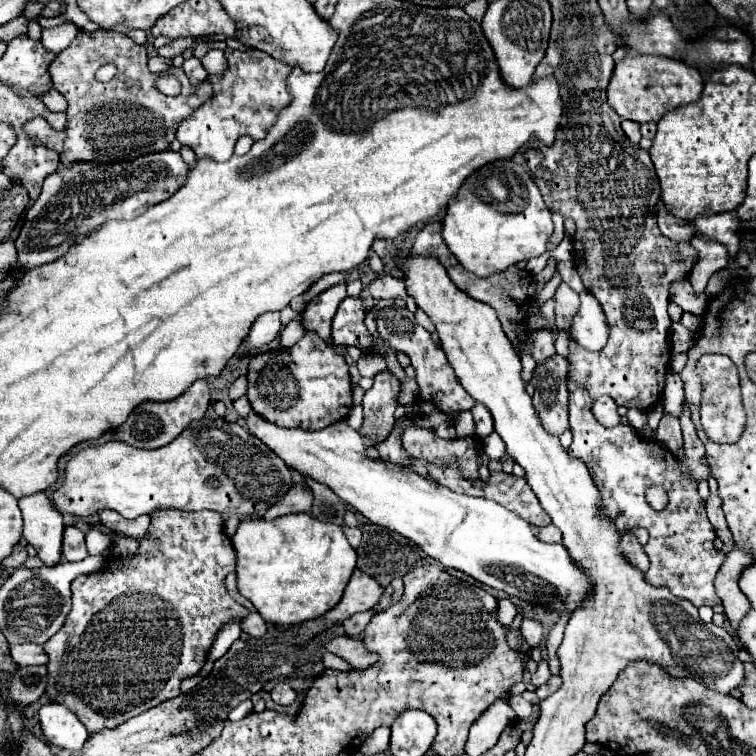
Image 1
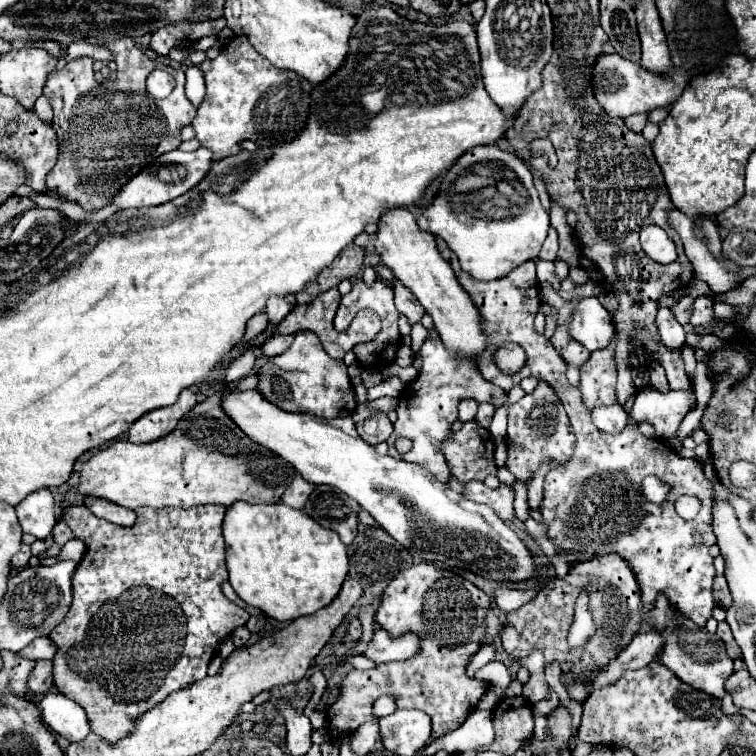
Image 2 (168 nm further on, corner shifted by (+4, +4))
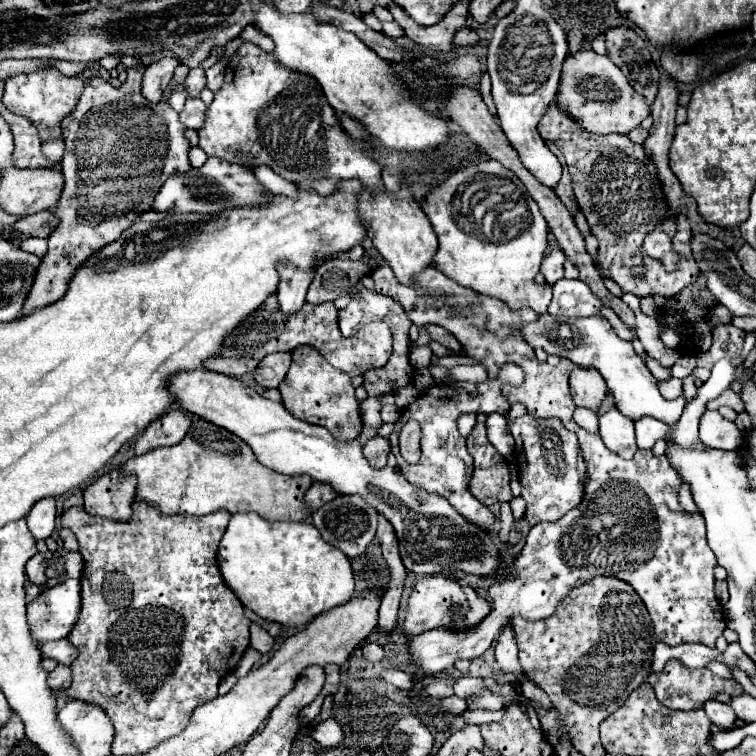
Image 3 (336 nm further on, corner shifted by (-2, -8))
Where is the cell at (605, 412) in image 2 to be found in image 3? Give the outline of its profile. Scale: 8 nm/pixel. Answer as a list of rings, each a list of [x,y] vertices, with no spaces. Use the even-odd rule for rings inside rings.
[[[616,408],[600,416],[600,436],[604,444],[622,458],[632,458],[636,452],[634,422],[620,414]]]

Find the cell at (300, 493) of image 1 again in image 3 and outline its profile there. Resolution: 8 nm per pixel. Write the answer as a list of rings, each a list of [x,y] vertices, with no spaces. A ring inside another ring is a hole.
[[[314,482],[314,484],[306,490],[306,494],[304,494],[304,504],[306,504],[306,508],[308,508],[310,512],[314,512],[314,510],[318,510],[320,506],[324,506],[326,502],[330,502],[334,496],[336,496],[336,494],[332,492],[332,488],[328,488],[328,486],[320,484],[320,482]]]

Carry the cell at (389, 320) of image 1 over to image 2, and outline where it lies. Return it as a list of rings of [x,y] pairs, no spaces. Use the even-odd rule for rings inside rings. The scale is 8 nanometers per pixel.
[[[434,329],[430,330],[429,337],[420,348],[418,356],[422,360],[422,372],[406,388],[406,396],[400,396],[396,408],[398,418],[393,424],[392,436],[388,438],[388,446],[390,446],[388,454],[404,462],[420,464],[428,468],[440,482],[448,482],[450,468],[446,464],[446,458],[442,456],[440,446],[442,440],[450,440],[450,436],[454,436],[452,424],[458,420],[458,402],[464,398],[474,398],[477,403],[490,400],[490,404],[500,408],[508,402],[508,392],[486,382],[482,374],[474,368],[474,361],[464,357],[460,350],[449,352]],[[396,438],[410,438],[414,442],[412,450],[408,454],[400,454],[394,448]]]

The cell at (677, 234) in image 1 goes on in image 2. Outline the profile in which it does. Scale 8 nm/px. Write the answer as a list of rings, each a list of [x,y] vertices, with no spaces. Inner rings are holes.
[[[672,210],[668,218],[670,218],[670,226],[680,234],[680,238],[684,242],[684,252],[694,266],[694,274],[702,282],[706,282],[712,292],[724,294],[724,292],[730,292],[730,290],[742,286],[742,282],[746,280],[740,274],[742,266],[738,266],[738,264],[726,260],[726,256],[722,256],[722,238],[720,238],[718,226],[710,218],[706,218],[706,216],[692,216],[690,218],[690,216],[682,214],[680,210]]]

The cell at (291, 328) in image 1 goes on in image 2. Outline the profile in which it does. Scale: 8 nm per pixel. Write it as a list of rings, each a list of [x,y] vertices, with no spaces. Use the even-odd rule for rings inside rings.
[[[290,334],[290,336],[274,336],[274,338],[270,338],[270,340],[266,340],[264,342],[264,346],[260,348],[260,352],[262,352],[262,356],[266,356],[266,358],[272,358],[272,356],[278,356],[278,354],[282,354],[290,344],[292,344],[292,340],[294,340],[294,336]]]

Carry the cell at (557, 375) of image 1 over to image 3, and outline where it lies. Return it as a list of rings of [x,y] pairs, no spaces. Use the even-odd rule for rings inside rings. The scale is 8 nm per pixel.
[[[532,414],[512,420],[508,430],[516,442],[514,462],[518,466],[522,498],[528,504],[524,520],[530,526],[536,526],[538,522],[558,520],[564,516],[564,512],[572,510],[580,502],[580,496],[584,492],[586,466],[576,434],[566,430],[558,418],[536,418]]]

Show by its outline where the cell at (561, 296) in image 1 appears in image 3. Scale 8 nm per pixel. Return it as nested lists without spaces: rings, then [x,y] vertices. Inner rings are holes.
[[[574,366],[570,374],[570,390],[576,406],[588,406],[596,410],[600,406],[600,400],[604,398],[606,382],[596,368]]]

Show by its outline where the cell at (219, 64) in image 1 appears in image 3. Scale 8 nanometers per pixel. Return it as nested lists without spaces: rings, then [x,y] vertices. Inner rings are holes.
[[[192,68],[188,78],[186,78],[186,88],[190,96],[198,96],[200,90],[206,86],[206,76],[204,76],[204,68]]]

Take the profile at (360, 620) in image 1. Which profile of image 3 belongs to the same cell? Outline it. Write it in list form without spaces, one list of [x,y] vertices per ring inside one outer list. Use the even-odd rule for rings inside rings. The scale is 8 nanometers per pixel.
[[[364,642],[362,644],[362,654],[370,660],[370,662],[380,662],[384,658],[384,650],[378,644],[372,642]]]

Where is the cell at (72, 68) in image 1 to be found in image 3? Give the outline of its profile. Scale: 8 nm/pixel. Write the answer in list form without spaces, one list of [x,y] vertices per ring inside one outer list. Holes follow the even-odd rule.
[[[144,64],[136,68],[128,68],[126,70],[128,78],[118,90],[112,88],[110,84],[100,86],[100,76],[90,76],[76,102],[76,108],[60,122],[62,138],[66,144],[62,158],[64,188],[56,204],[56,216],[60,222],[48,236],[48,252],[42,258],[34,286],[28,294],[22,312],[30,312],[32,308],[42,308],[44,304],[56,302],[58,296],[64,294],[64,288],[68,286],[68,276],[72,276],[72,272],[90,256],[90,252],[96,252],[98,248],[114,242],[126,228],[132,226],[134,214],[150,210],[156,192],[162,188],[168,176],[176,172],[188,172],[190,142],[184,136],[186,126],[178,120],[178,112],[172,110],[166,98],[152,104],[142,96],[140,90],[142,90],[144,70],[146,70]]]

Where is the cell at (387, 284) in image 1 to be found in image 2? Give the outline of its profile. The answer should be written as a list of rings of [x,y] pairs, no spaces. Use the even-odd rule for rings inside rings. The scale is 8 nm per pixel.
[[[396,282],[394,284],[394,300],[396,300],[396,308],[408,318],[408,324],[414,326],[422,320],[422,316],[426,314],[426,310],[418,304],[418,300],[412,296],[412,292],[408,288],[404,288],[404,284]]]

